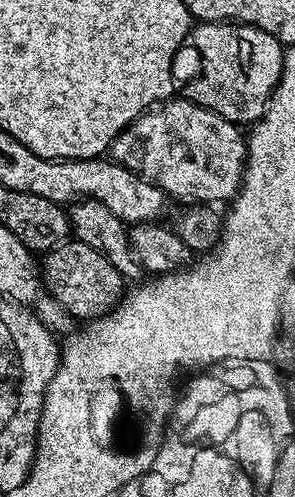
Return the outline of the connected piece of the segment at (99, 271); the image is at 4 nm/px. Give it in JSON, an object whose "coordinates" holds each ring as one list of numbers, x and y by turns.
{"coordinates":[[75,238,62,241,49,252,45,253,40,260,40,279,45,290,68,312,78,318,97,318,105,315,121,299,122,276,119,270,112,264,113,259,103,254,98,249,84,244]]}

